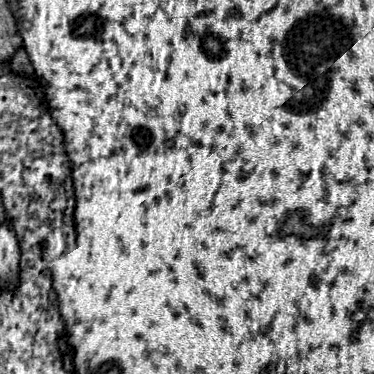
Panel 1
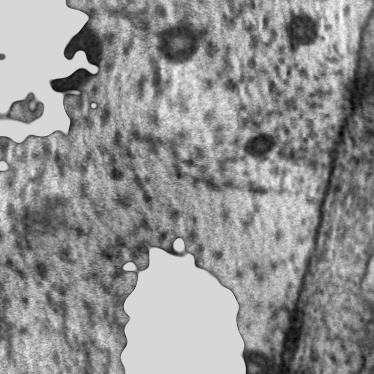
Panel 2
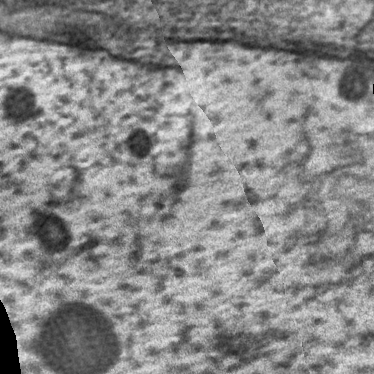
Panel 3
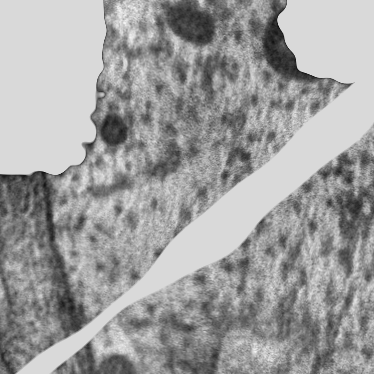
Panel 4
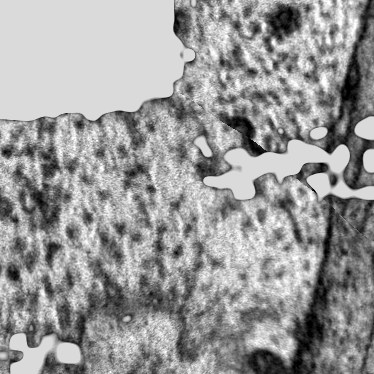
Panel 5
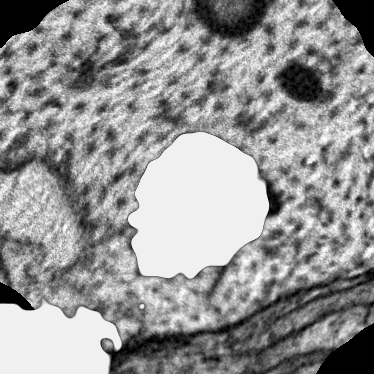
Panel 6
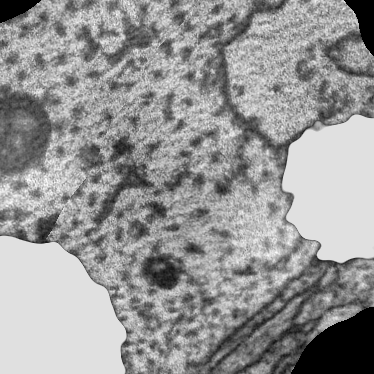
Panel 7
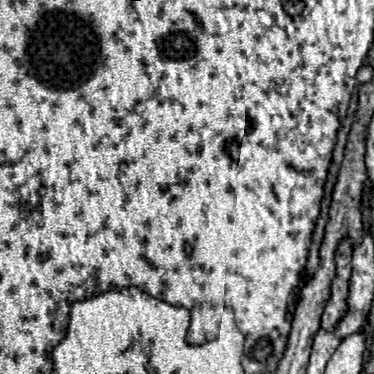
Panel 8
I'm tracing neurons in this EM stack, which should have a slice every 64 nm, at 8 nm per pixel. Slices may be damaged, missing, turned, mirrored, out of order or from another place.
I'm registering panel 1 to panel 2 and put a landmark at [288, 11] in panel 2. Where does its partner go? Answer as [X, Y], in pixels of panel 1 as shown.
[105, 3]

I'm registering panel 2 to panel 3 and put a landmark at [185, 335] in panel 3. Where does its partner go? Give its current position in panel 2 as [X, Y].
[55, 160]

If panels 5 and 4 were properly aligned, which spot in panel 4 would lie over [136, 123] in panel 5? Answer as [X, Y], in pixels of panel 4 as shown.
[238, 109]

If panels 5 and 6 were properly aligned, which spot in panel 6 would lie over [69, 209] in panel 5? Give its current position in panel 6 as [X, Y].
[95, 95]

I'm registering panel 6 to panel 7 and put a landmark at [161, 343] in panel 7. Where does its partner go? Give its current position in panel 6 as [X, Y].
[340, 235]

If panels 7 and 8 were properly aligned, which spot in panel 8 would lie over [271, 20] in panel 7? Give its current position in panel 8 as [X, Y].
[73, 364]

